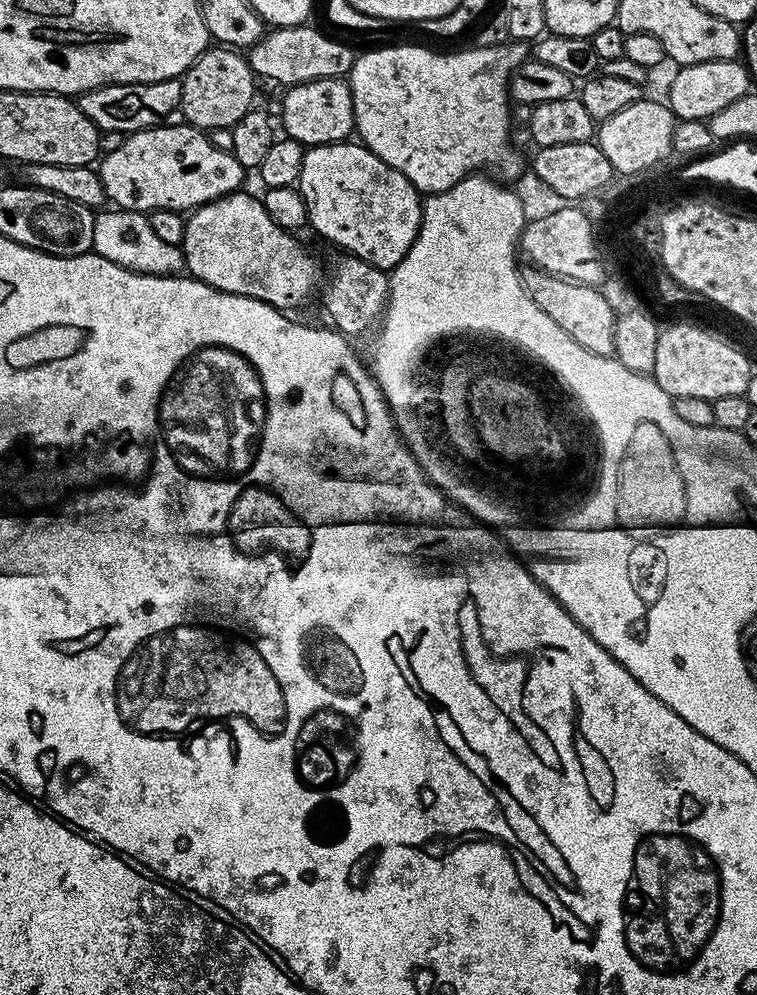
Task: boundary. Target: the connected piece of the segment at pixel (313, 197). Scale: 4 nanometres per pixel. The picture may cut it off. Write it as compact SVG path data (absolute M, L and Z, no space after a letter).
M359 142L309 147L302 158L298 187L306 202L311 231L314 230L322 239L337 244L347 255L362 258L362 262L370 266L385 270L397 268L418 238L424 213L422 193L401 172L394 170L394 166L382 162L382 158L375 156Z

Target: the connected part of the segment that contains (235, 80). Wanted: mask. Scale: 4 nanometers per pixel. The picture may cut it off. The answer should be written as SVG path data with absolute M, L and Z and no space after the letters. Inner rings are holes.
M209 46L194 61L180 80L182 94L178 109L183 123L194 128L224 128L230 130L242 118L242 114L253 111L252 99L256 96L257 77L247 59L235 47Z

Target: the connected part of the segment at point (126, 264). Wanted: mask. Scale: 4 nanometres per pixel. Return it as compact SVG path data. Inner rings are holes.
M100 210L96 212L94 242L92 243L92 251L96 255L106 258L123 268L129 268L132 272L145 272L151 276L174 276L185 271L183 247L170 246L170 242L162 242L162 238L157 238L154 230L150 230L150 222L145 213L125 212L123 210L108 211Z

